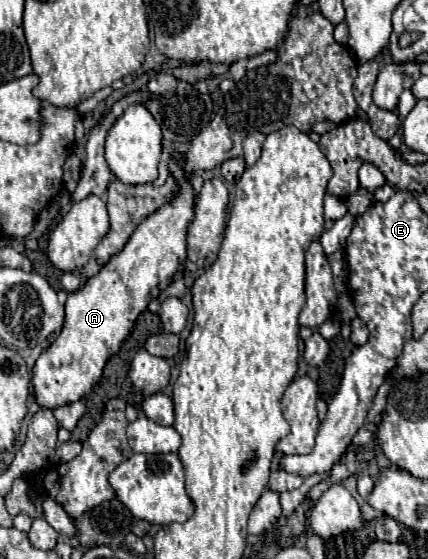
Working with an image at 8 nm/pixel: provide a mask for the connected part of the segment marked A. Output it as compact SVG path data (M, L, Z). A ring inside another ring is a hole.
M180 156L170 160L170 172L180 186L180 194L168 206L162 206L152 214L152 218L140 222L124 250L116 254L116 258L110 258L110 262L104 264L100 272L84 284L84 288L68 294L64 326L56 340L38 356L32 370L34 394L42 408L76 402L92 390L100 380L108 358L120 350L120 344L133 331L134 322L146 310L148 300L158 298L180 270L180 260L184 264L186 228L192 222L194 194L184 178Z

